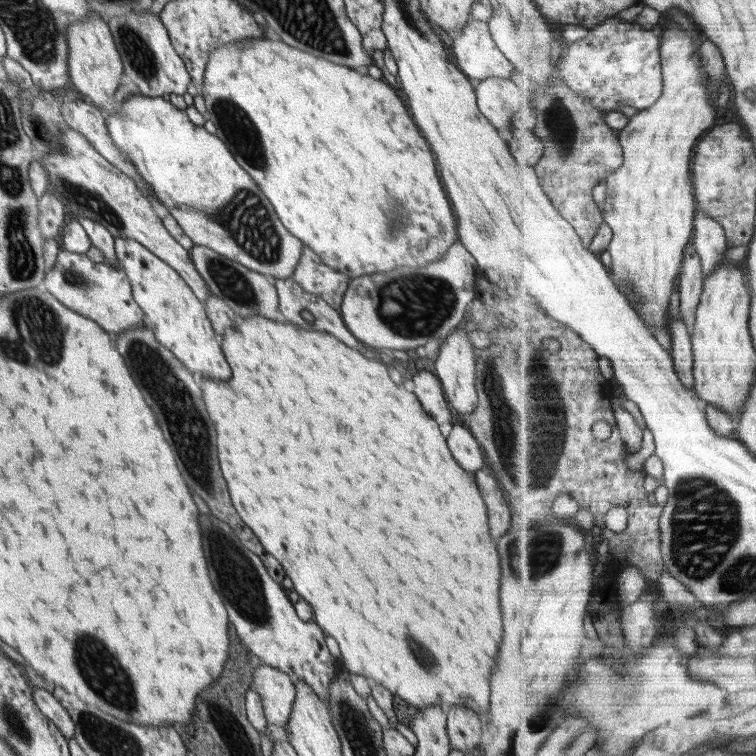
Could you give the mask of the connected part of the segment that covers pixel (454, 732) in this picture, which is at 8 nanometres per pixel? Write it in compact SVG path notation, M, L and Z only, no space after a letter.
M452 706L446 709L446 718L451 748L477 753L484 737L478 714L467 706Z

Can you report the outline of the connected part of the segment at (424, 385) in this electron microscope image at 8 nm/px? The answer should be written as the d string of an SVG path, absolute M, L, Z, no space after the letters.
M428 371L418 372L413 376L414 391L423 409L440 425L452 422L454 414L446 400L440 379Z

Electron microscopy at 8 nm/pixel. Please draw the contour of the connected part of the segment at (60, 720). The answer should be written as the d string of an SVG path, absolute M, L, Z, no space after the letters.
M33 687L34 702L43 714L61 731L66 740L70 740L75 733L75 725L68 715L68 711L54 698L51 690Z

